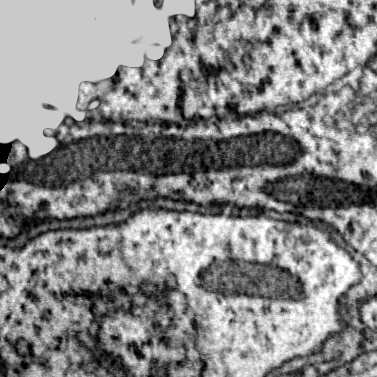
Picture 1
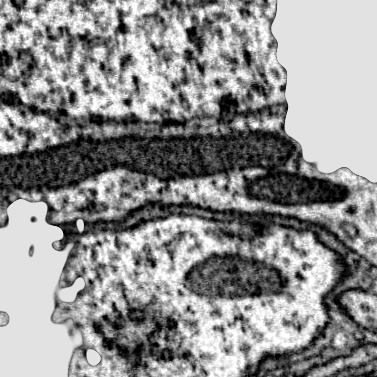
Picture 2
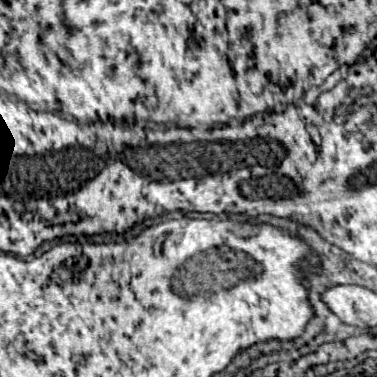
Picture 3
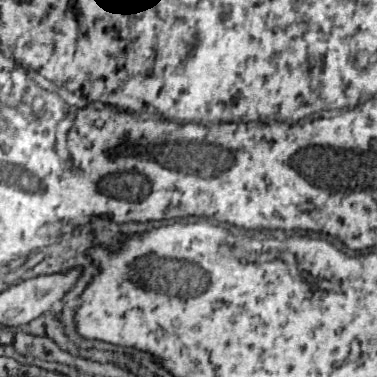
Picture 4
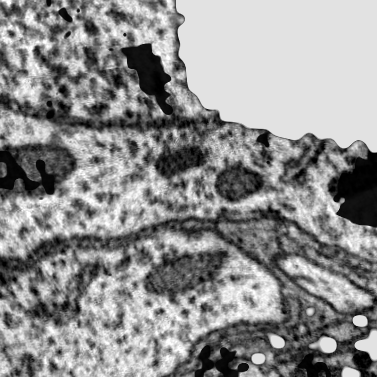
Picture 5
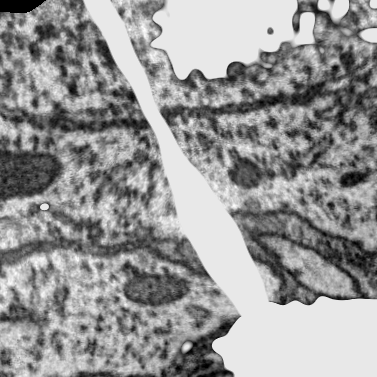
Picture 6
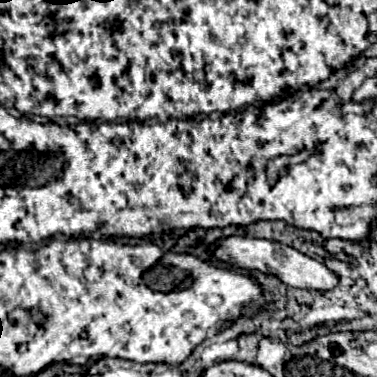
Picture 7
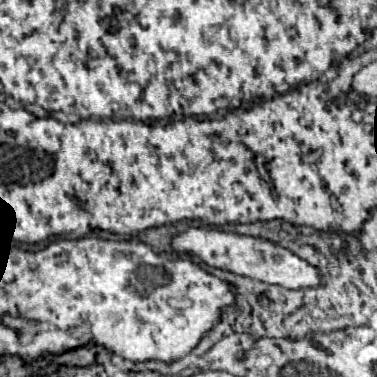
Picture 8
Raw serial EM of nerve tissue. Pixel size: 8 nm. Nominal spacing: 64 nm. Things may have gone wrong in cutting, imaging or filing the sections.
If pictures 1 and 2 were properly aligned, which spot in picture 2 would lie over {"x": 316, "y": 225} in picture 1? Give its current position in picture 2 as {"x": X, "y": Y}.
{"x": 316, "y": 225}

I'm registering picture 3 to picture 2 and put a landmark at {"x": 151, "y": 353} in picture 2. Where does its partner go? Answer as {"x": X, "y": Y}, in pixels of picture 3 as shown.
{"x": 148, "y": 364}

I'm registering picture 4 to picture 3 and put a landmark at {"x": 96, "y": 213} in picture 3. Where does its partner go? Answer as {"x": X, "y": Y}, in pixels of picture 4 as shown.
{"x": 282, "y": 206}

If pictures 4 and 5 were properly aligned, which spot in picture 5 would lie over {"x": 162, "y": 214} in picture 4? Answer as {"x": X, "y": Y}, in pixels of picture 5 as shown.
{"x": 209, "y": 211}

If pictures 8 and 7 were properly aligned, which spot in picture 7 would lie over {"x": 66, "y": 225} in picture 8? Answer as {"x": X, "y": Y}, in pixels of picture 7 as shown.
{"x": 67, "y": 223}

